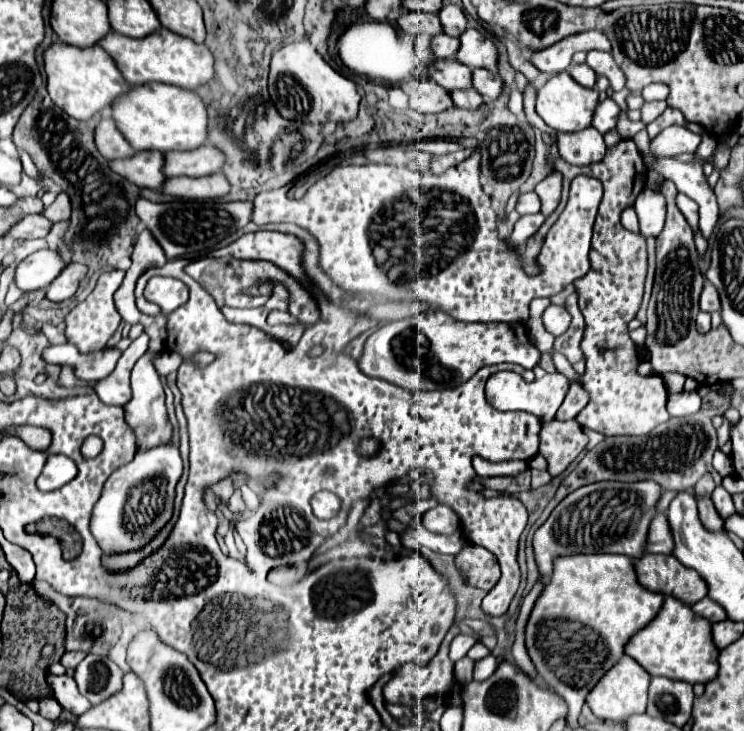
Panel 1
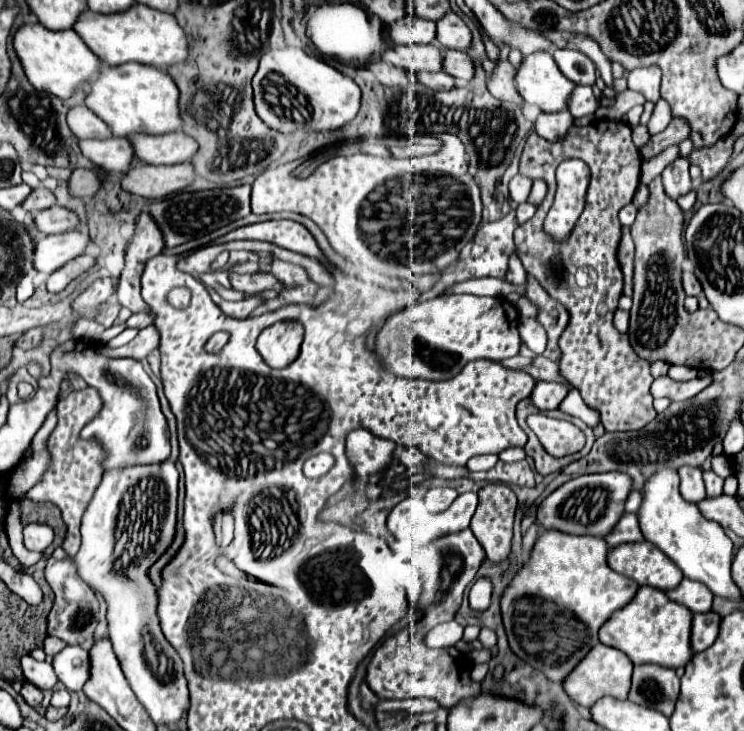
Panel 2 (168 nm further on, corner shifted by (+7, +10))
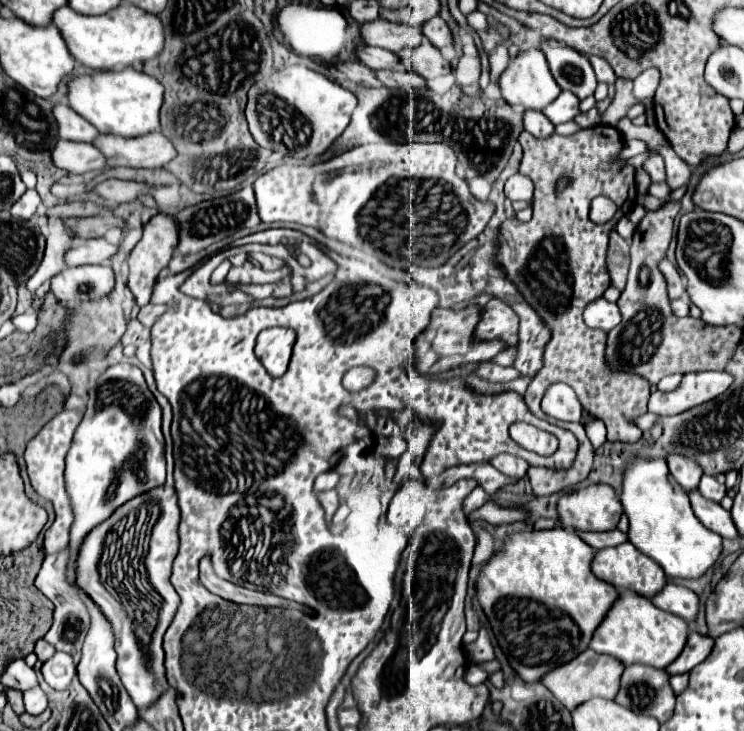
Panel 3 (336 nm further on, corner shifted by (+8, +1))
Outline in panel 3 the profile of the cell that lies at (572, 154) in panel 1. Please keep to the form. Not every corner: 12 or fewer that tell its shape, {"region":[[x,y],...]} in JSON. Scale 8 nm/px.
{"region":[[538,110],[524,112],[524,128],[548,138],[554,124]]}

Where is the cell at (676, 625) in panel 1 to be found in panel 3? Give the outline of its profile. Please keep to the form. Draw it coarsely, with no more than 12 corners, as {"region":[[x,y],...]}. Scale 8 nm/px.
{"region":[[622,590],[590,648],[666,668],[688,626]]}

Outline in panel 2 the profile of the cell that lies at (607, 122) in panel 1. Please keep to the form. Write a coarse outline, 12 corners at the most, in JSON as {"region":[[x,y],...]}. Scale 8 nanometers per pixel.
{"region":[[575,87],[569,111],[575,119],[595,115],[599,99],[591,87]]}

